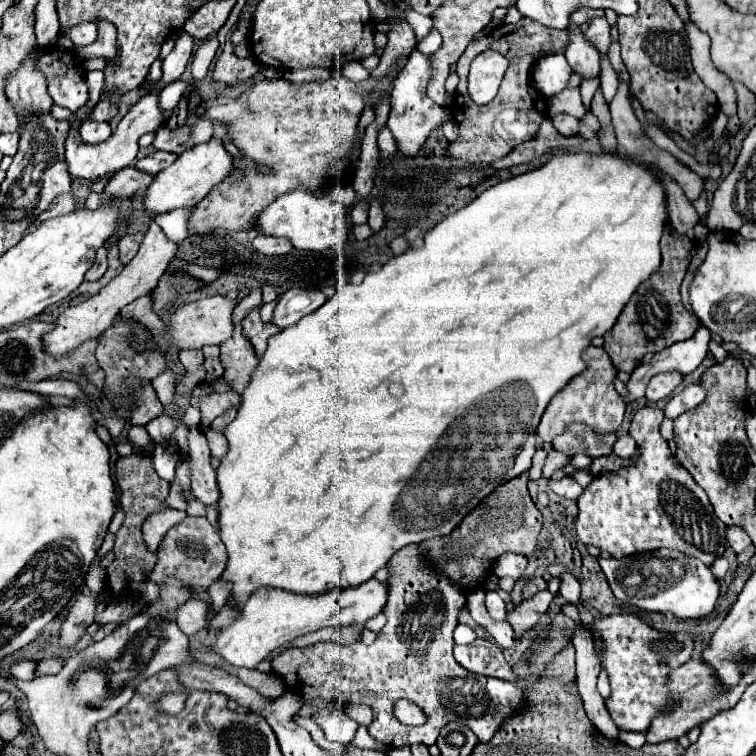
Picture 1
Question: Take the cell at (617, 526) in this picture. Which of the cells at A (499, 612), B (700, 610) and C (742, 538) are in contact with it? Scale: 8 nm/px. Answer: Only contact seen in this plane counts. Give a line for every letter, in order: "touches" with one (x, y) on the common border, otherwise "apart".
A: apart
B: touches (666, 548)
C: touches (725, 536)

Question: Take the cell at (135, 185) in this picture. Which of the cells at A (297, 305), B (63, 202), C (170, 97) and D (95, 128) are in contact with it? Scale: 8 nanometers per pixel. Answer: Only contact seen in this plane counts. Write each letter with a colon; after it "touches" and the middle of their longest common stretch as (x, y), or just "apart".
A: apart
B: apart
C: apart
D: apart

